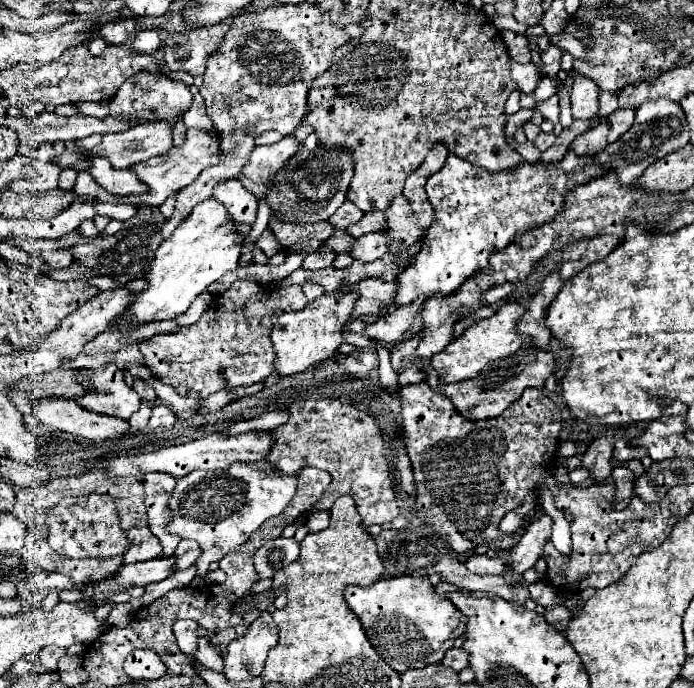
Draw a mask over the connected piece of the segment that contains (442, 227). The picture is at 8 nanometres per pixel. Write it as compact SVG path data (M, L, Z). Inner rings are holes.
M567 153L555 167L523 161L517 169L505 173L491 173L449 155L445 165L427 179L425 189L435 209L435 221L425 235L419 255L395 277L395 307L411 303L419 295L453 293L475 271L487 267L489 257L505 249L515 235L553 221L563 209L567 193L601 177L601 173L593 157L577 157L575 153Z

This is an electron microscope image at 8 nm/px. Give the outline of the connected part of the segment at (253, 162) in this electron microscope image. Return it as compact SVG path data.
M293 135L283 137L273 145L257 145L249 155L249 163L241 169L239 175L255 183L267 183L279 173L279 169L289 161L289 157L295 155L295 151L297 139Z

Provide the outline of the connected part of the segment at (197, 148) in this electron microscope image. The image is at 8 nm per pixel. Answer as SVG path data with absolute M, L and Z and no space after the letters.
M187 129L187 137L185 137L185 143L181 147L173 147L167 155L157 155L157 157L151 157L149 161L145 163L137 163L137 165L131 165L129 171L137 173L137 179L141 183L147 185L147 193L143 195L129 195L129 197L123 197L127 203L131 205L149 205L149 207L159 207L169 195L173 193L179 193L183 187L191 185L197 175L215 165L219 159L219 139L217 135L209 135L207 131L201 131L201 129Z

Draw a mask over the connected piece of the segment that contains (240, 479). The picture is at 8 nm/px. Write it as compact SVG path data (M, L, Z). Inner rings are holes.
M237 463L221 473L193 471L181 477L169 497L171 521L165 527L169 533L181 539L193 539L201 547L201 555L195 561L197 575L190 587L200 588L209 573L209 565L235 551L245 543L255 529L259 529L267 519L277 517L293 499L297 489L297 477L277 475L267 463Z

